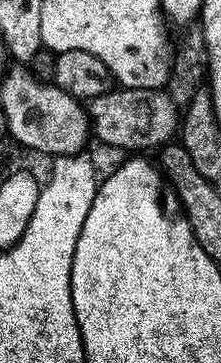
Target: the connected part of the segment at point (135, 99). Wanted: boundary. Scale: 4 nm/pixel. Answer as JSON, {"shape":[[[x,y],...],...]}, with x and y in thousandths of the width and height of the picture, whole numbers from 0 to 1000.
{"shape":[[[552,242],[511,253],[484,248],[457,264],[430,264],[398,287],[407,347],[430,377],[448,375],[498,408],[606,408],[588,413],[661,413],[643,408],[729,410],[756,391],[792,383],[814,353],[814,298],[787,289],[778,267],[751,248],[692,242]]]}

